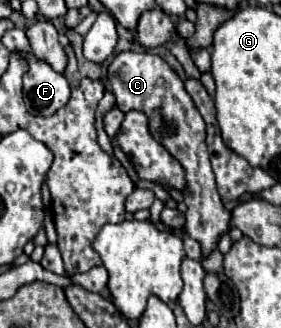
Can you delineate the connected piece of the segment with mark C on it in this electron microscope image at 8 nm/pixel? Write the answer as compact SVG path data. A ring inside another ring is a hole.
M118 53L108 67L108 79L112 91L116 95L116 107L126 111L138 109L144 111L150 119L150 131L154 137L182 163L186 169L188 187L182 191L184 203L188 205L186 211L186 233L202 245L202 253L208 255L218 245L218 237L228 231L230 213L224 209L220 195L216 191L212 165L208 159L206 147L206 123L198 113L194 101L184 89L182 79L178 73L158 55L152 53Z

